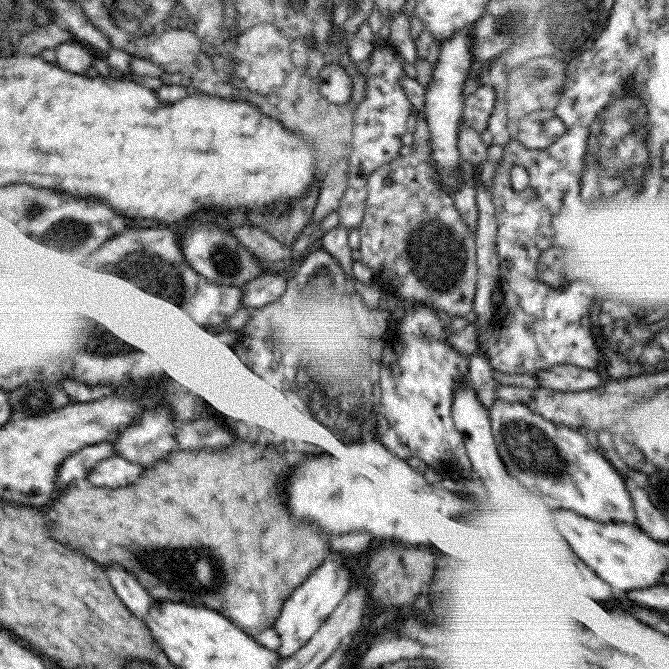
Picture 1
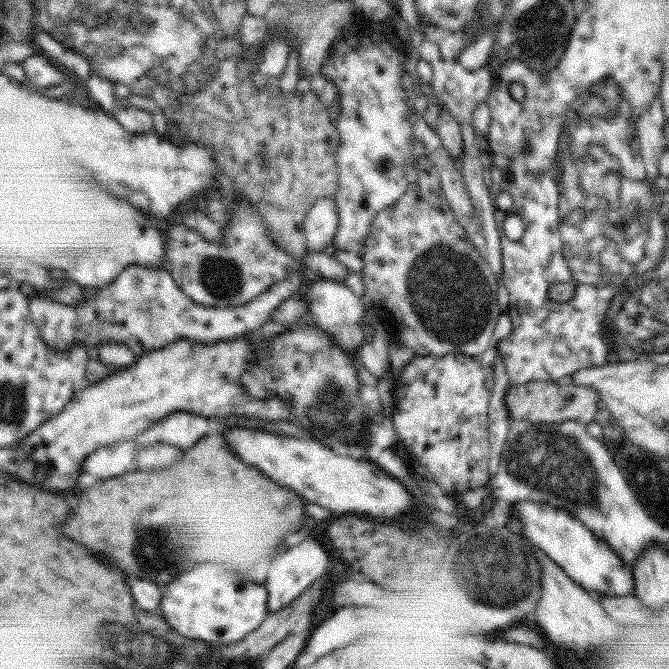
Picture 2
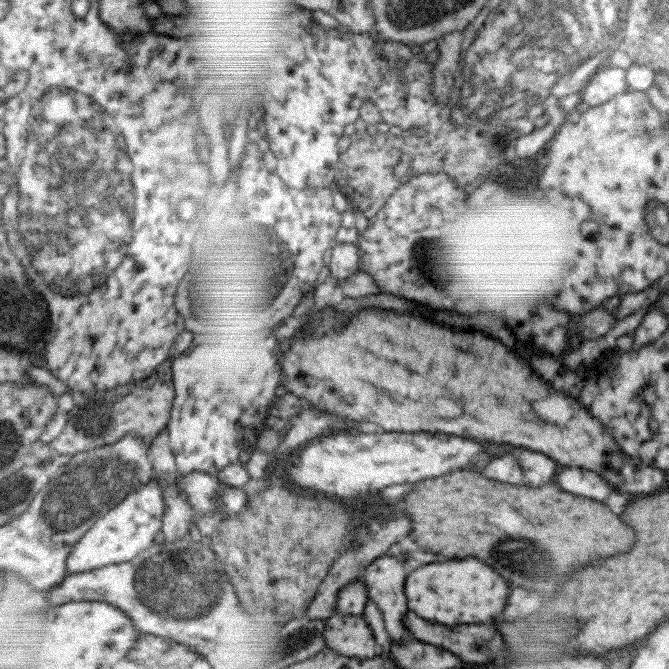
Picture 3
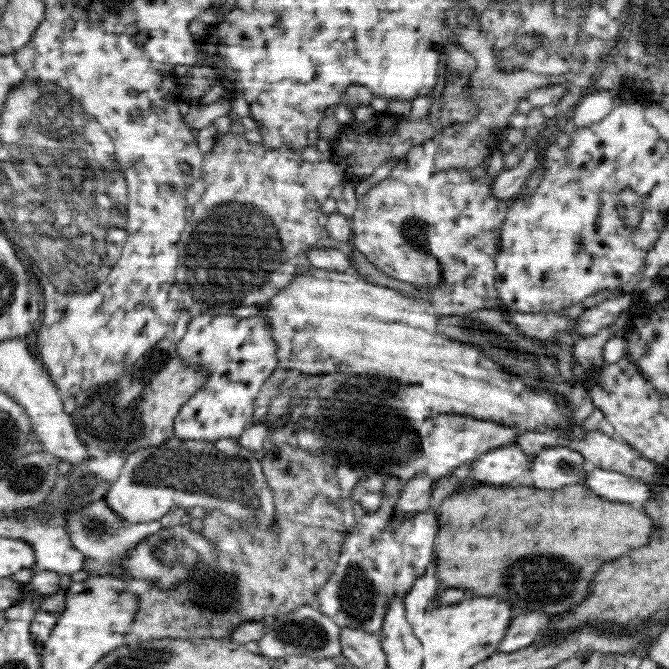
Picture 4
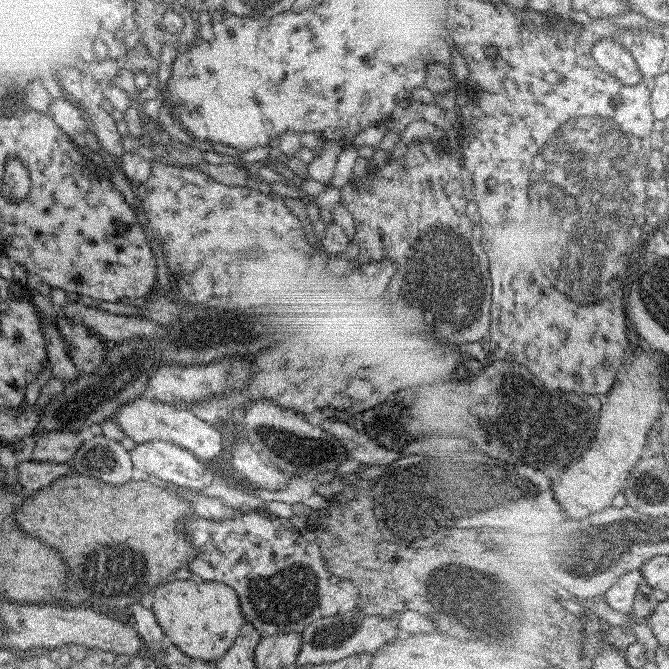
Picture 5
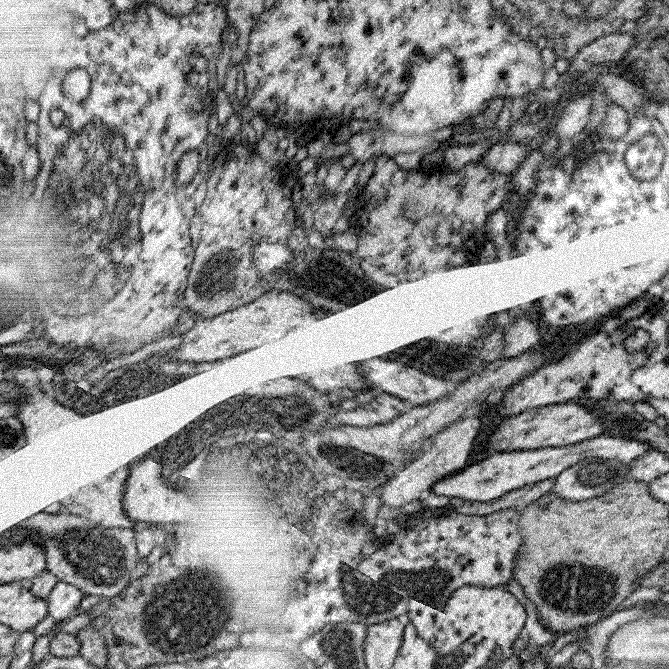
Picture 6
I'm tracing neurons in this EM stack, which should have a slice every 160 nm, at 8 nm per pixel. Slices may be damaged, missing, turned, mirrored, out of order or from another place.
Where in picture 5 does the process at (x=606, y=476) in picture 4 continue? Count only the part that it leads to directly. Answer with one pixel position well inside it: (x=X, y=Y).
(x=34, y=476)

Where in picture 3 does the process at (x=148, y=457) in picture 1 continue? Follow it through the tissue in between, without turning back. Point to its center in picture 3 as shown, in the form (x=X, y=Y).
(x=539, y=469)

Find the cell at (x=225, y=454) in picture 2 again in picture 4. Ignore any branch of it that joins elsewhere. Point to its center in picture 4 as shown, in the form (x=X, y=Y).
(x=543, y=547)

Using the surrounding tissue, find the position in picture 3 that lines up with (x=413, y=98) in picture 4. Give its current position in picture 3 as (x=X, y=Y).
(x=422, y=138)

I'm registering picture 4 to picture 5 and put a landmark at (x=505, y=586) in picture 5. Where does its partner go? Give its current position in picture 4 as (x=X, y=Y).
(x=187, y=576)

